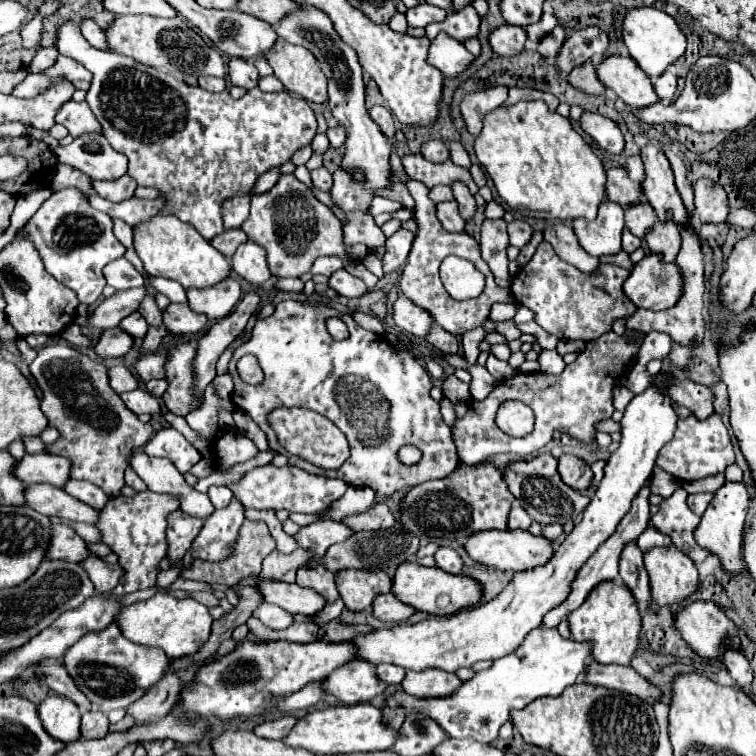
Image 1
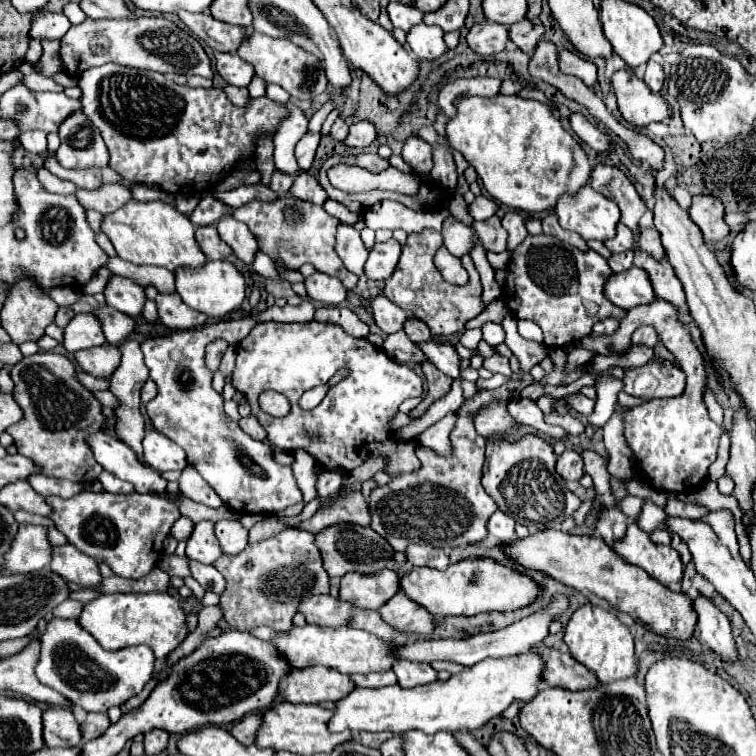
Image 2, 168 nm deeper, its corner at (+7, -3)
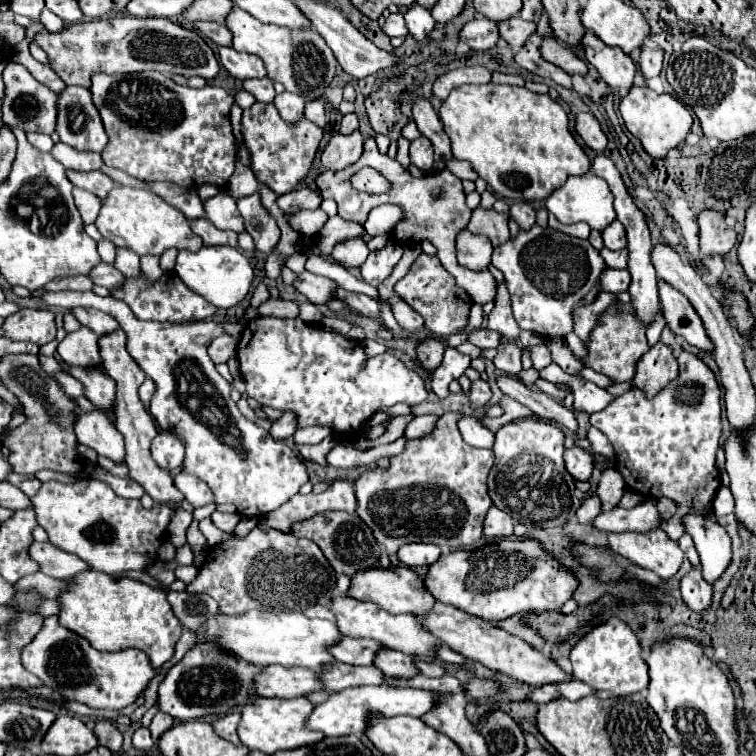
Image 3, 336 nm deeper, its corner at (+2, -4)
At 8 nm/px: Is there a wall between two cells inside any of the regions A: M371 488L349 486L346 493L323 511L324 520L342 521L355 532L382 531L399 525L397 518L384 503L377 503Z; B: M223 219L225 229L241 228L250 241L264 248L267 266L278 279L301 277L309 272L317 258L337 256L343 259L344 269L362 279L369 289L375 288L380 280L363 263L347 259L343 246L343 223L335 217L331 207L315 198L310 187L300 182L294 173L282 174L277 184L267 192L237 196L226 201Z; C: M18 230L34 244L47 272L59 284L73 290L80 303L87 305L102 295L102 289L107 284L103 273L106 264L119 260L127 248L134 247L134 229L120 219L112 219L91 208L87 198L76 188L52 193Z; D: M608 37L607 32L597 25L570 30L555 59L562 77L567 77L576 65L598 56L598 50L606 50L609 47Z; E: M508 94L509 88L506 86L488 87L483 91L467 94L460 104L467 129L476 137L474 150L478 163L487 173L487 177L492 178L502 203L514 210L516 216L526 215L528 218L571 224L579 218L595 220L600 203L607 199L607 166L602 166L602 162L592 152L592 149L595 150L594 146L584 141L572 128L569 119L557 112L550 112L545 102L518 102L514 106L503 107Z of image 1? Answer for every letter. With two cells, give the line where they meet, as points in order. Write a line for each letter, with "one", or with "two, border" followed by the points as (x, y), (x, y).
A: two, border (377, 503), (362, 513), (355, 513), (340, 520)
B: two, border (251, 195), (249, 213), (240, 225), (241, 227)
C: two, border (113, 219), (113, 233), (126, 248)
D: one
E: two, border (501, 106), (490, 111), (482, 119), (482, 127), (476, 137)

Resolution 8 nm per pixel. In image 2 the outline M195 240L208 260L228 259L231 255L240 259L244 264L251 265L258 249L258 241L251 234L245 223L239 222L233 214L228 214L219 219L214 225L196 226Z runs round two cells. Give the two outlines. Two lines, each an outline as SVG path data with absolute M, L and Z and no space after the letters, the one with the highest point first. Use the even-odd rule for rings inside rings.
M233 214L223 216L214 226L223 242L231 247L234 256L244 264L251 265L258 249L258 241L249 227L235 219Z
M214 225L196 226L195 240L208 260L228 259L234 255L231 247L221 239Z

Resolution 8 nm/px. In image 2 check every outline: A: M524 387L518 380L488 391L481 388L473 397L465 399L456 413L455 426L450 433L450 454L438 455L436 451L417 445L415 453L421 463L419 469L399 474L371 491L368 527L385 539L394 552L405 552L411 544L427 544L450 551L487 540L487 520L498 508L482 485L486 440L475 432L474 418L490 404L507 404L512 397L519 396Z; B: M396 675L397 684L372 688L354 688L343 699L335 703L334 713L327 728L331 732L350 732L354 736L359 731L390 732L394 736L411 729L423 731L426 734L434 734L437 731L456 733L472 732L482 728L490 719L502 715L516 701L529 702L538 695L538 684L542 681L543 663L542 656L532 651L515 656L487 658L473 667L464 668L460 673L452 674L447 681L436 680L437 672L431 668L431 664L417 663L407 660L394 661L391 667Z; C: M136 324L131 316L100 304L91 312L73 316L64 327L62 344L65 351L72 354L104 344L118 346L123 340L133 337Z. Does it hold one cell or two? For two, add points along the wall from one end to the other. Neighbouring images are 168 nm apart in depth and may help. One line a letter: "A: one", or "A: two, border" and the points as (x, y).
A: one
B: two, border (435, 680), (410, 688), (397, 684)
C: two, border (90, 313), (99, 322), (106, 343)

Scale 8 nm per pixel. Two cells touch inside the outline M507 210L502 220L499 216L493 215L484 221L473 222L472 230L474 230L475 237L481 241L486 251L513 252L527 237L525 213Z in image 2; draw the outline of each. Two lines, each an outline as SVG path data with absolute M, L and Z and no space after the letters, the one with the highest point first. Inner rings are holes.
M510 209L507 210L505 217L502 218L502 224L503 228L505 228L508 233L508 251L513 252L528 235L526 228L527 217L525 213Z
M493 215L493 217L484 221L473 222L472 230L474 230L475 237L481 241L481 245L486 251L502 253L502 251L508 250L508 233L503 228L499 216Z

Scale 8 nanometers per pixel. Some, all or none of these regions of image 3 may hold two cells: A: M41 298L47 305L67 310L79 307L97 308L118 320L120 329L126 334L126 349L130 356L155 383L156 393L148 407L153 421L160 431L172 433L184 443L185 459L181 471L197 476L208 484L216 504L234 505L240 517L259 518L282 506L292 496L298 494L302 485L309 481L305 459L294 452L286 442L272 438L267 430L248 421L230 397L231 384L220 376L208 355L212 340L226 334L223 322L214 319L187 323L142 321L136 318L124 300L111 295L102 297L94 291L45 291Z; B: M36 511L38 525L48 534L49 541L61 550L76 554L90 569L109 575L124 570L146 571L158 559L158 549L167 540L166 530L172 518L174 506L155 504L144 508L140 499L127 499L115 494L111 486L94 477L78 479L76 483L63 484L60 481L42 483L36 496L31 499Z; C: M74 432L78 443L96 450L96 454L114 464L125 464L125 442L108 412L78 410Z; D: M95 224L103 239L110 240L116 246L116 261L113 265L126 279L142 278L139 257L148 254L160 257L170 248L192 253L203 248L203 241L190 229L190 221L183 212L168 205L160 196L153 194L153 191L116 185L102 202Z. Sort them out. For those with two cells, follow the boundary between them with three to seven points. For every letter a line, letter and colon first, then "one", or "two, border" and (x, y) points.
A: one
B: one
C: one
D: two, border (117, 249), (126, 248), (139, 256)

